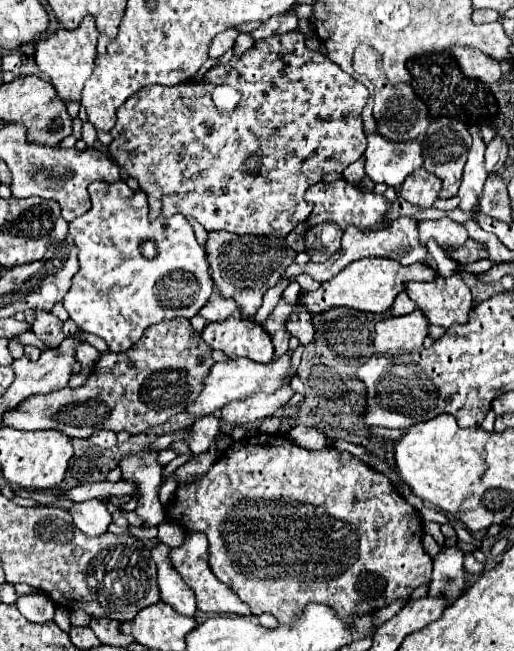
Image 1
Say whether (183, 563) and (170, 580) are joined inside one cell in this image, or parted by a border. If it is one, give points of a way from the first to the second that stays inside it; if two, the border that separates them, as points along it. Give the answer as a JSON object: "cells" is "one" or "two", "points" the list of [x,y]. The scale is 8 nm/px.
{"cells":"two","points":[[172,549],[169,552],[168,559],[171,561],[173,568],[181,575],[185,584],[191,588],[192,593],[195,595],[196,607],[198,609]]}

